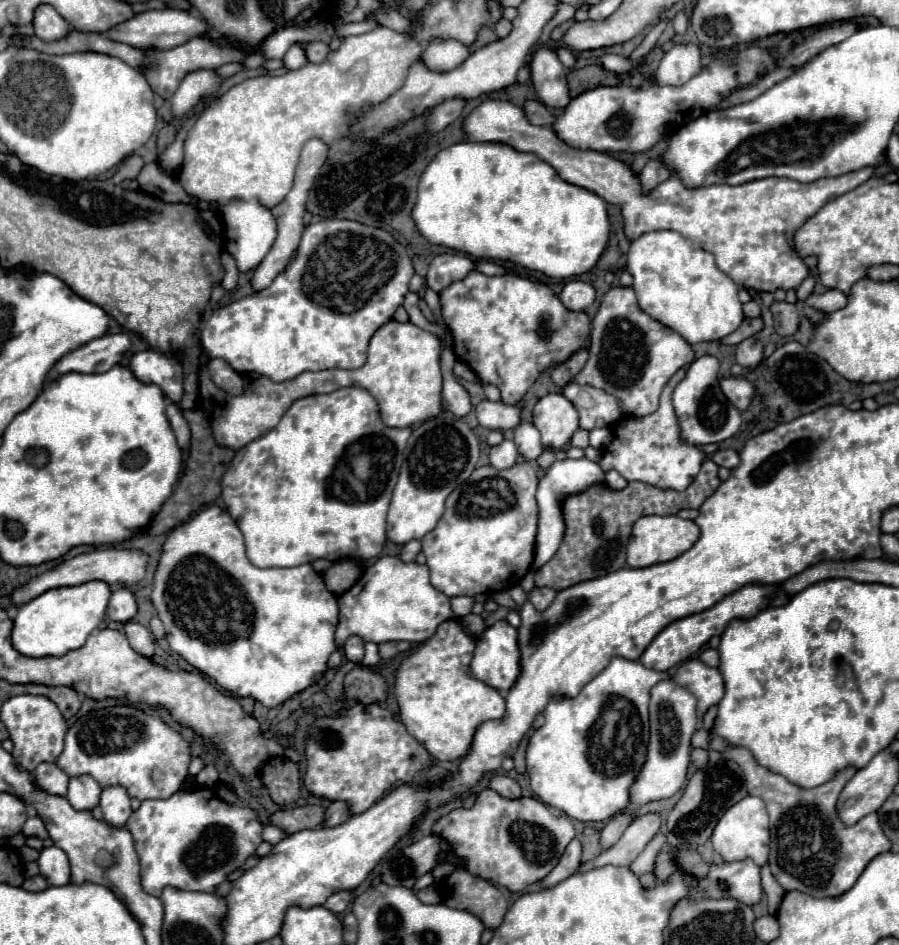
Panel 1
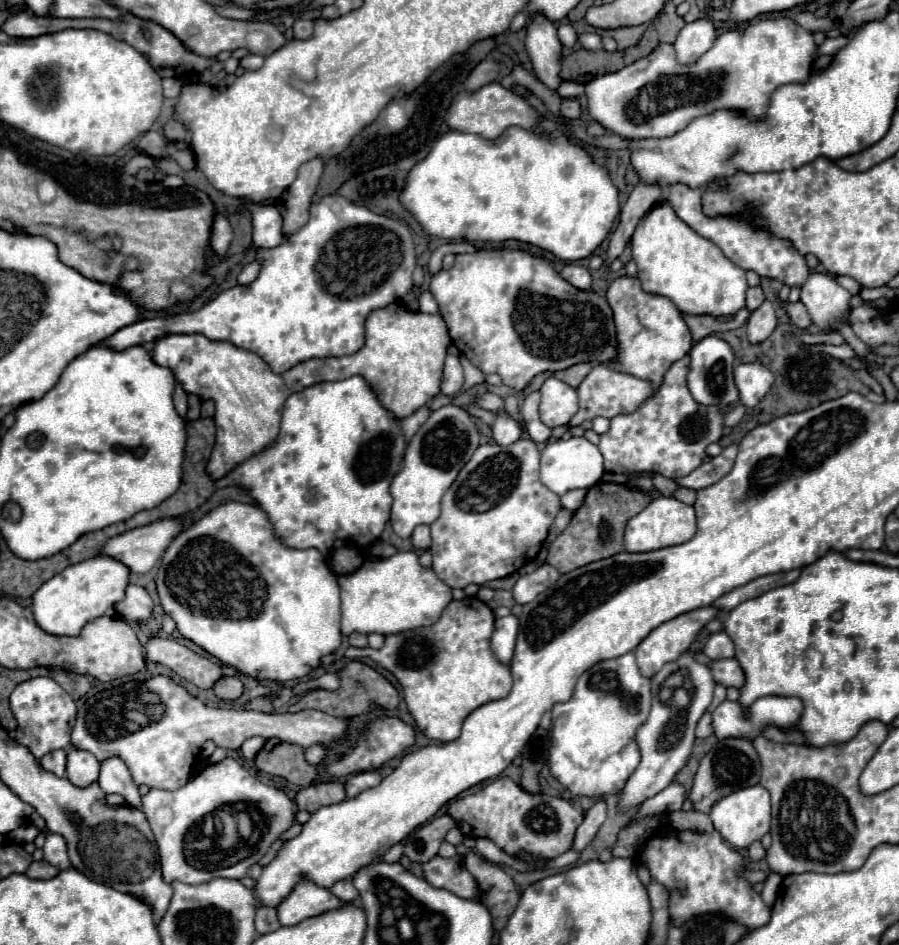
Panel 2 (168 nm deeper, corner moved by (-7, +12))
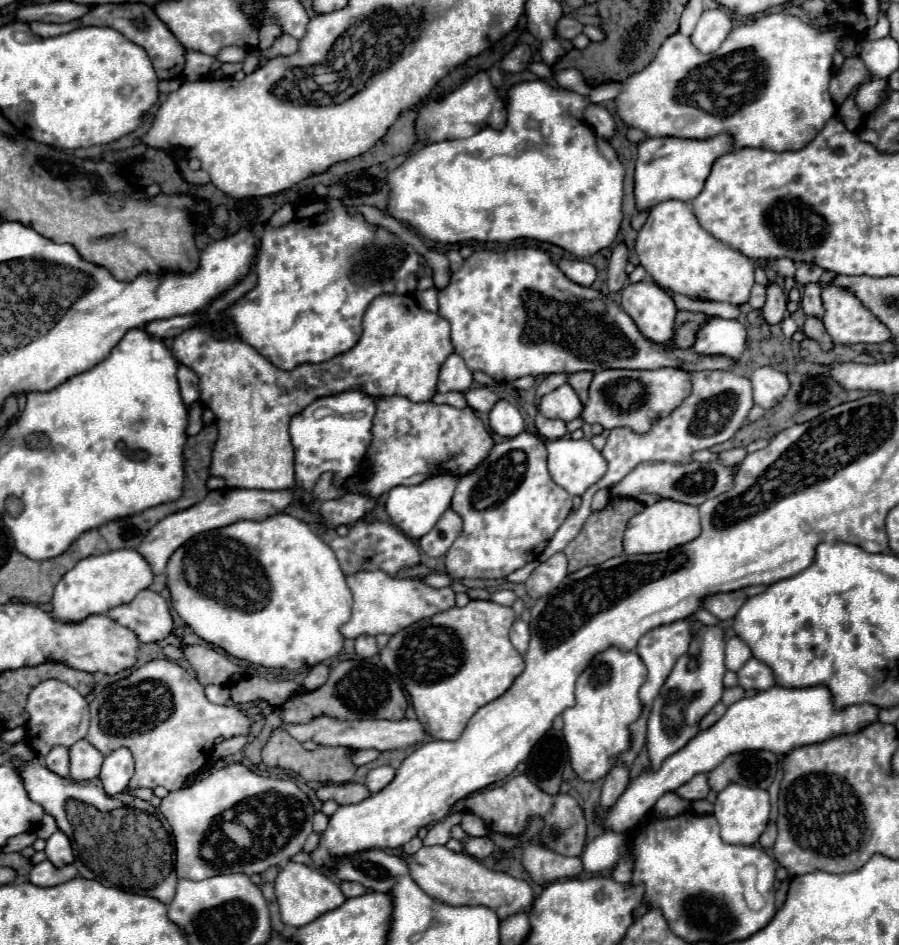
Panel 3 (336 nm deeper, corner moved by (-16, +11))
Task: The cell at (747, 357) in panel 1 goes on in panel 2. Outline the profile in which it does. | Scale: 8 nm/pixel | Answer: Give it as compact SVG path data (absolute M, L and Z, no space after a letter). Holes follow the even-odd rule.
M765 300L757 310L751 312L749 320L747 320L747 336L751 344L759 344L765 338L771 336L771 332L777 326L777 316L773 310L773 304L769 300Z

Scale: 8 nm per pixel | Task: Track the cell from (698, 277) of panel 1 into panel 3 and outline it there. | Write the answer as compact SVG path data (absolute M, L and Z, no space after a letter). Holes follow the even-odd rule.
M670 199L650 209L648 221L636 237L636 255L656 285L674 293L690 299L730 305L744 305L750 299L750 289L754 285L754 263L740 251L704 231L692 207L684 201Z

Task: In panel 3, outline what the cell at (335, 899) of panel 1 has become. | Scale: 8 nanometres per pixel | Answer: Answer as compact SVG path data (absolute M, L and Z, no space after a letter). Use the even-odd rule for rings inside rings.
M342 881L342 883L340 883L340 889L342 889L342 893L344 893L348 899L350 899L350 897L360 897L360 895L366 893L364 885L356 885L356 883L352 883L352 881Z

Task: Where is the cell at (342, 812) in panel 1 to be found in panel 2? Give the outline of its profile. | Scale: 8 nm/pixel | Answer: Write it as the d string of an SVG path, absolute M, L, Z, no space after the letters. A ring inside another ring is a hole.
M377 770L373 772L359 772L359 774L353 774L347 784L345 784L345 790L347 790L347 798L355 798L357 794L361 794L363 790L367 788L373 788L381 782L381 774Z

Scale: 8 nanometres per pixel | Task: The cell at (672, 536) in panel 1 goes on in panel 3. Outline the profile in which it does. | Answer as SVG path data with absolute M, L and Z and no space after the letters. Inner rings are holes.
M660 499L628 521L628 527L624 533L624 551L626 553L662 553L662 551L680 547L696 539L698 535L700 535L698 507L672 501L672 499Z

